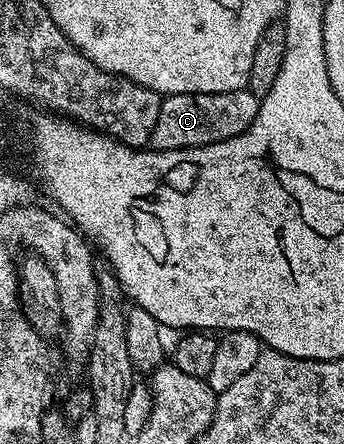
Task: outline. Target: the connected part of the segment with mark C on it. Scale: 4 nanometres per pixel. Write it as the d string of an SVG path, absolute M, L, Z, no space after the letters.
M247 89L217 95L214 93L165 95L160 101L158 119L154 121L151 146L157 151L177 151L226 141L245 131L254 121L259 108L260 99Z

